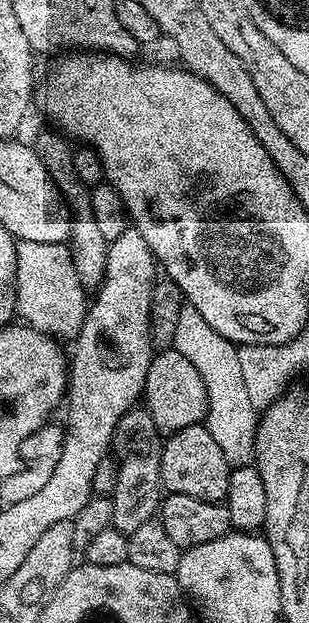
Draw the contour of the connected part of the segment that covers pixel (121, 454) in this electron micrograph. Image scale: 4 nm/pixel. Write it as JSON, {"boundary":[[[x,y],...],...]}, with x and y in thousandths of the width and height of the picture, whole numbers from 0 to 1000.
{"boundary":[[[427,655],[392,668],[372,689],[366,729],[382,737],[385,756],[372,788],[359,801],[359,844],[395,857],[427,857],[456,848],[456,841],[492,836],[521,812],[521,726],[531,698],[518,697],[495,668],[472,655]]]}

